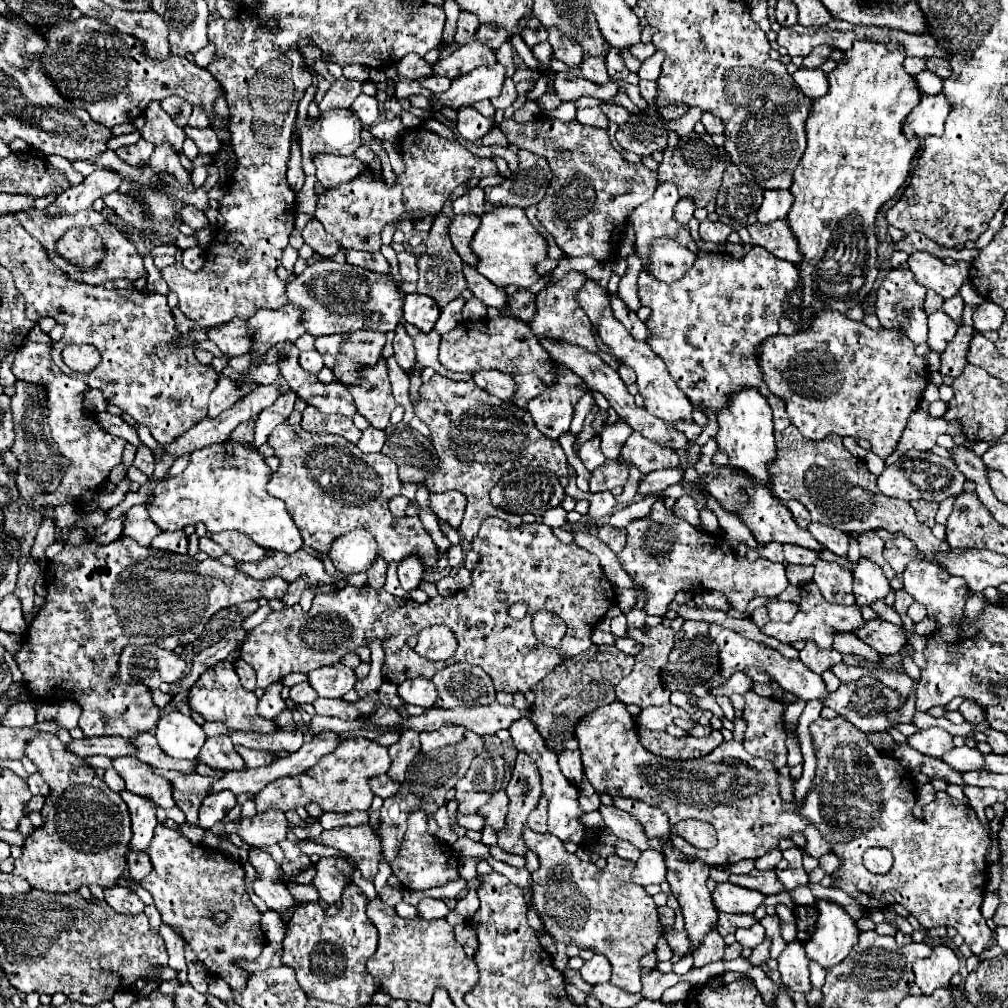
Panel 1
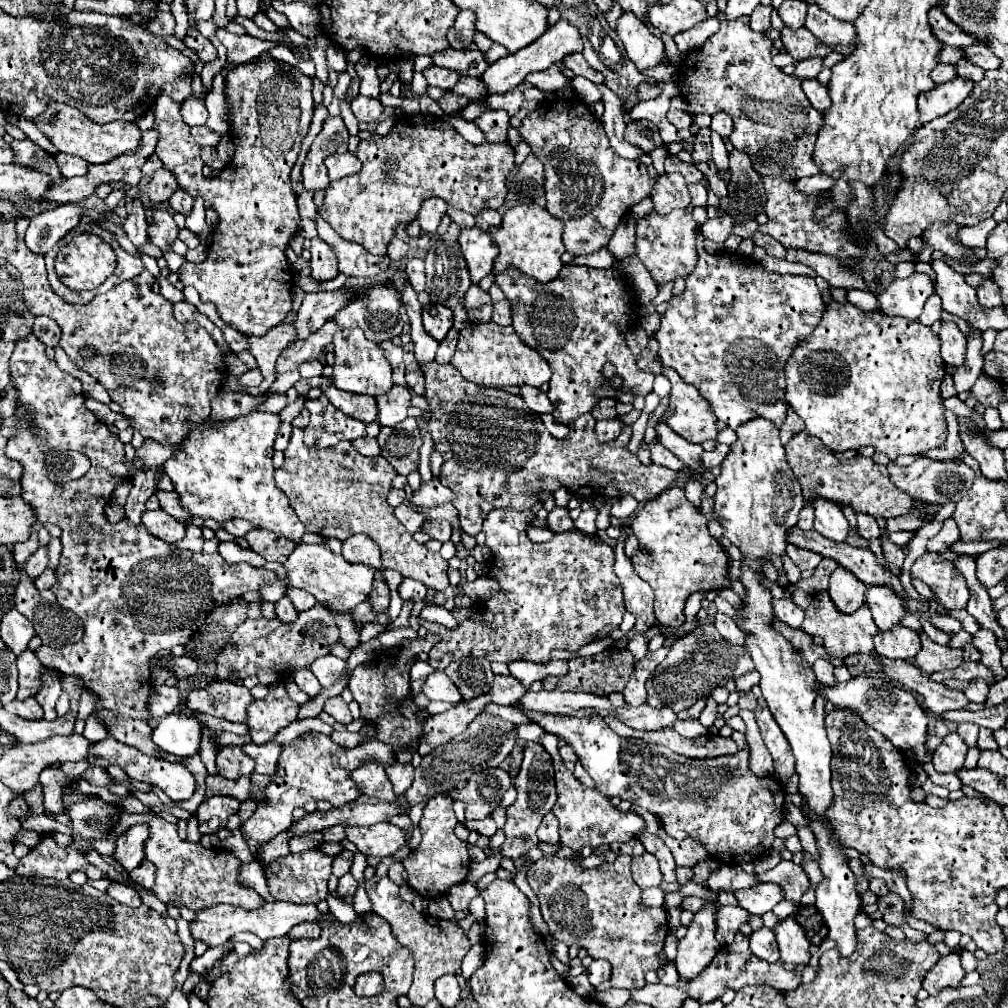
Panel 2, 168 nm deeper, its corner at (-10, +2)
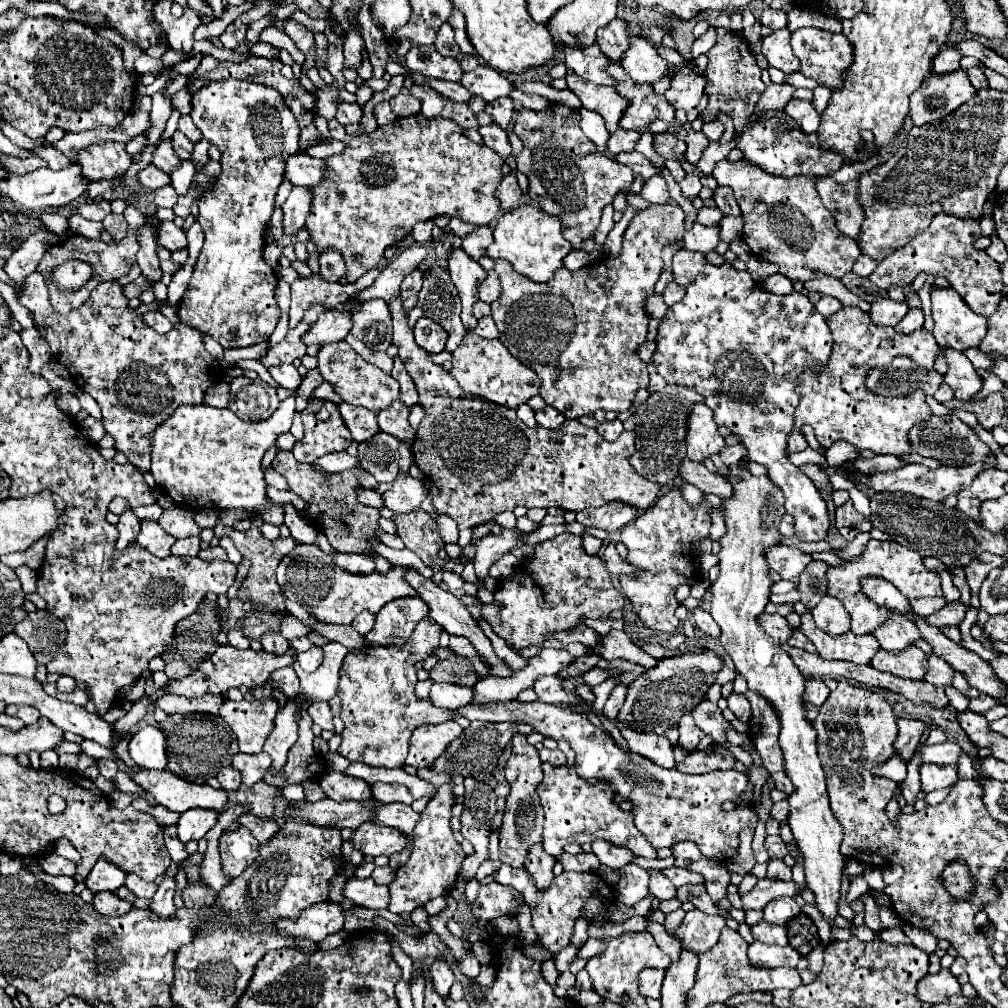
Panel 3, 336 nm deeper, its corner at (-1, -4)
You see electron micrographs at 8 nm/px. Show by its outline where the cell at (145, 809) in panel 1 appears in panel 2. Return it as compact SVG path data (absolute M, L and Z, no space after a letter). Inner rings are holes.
M132 826L118 840L112 858L126 870L132 872L144 860L144 840L148 838L148 826Z

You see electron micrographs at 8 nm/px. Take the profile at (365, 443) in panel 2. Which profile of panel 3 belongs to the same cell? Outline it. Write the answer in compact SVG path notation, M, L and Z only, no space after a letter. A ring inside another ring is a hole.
M335 452L335 454L327 454L323 458L319 458L313 466L323 468L327 472L343 472L343 470L351 470L355 468L359 462L357 456L351 456L347 452Z

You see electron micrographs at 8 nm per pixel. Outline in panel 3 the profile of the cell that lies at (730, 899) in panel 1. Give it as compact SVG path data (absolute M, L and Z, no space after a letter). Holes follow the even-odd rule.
M763 878L757 882L757 886L753 890L749 890L747 894L741 894L741 902L743 902L743 910L763 910L771 900L783 898L783 896L795 896L803 886L795 884L795 882L779 882L779 880L769 880Z

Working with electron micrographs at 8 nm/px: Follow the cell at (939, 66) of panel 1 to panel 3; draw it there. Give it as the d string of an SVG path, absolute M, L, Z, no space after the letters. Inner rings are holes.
M969 68L967 76L969 76L969 80L971 80L971 84L973 84L975 90L987 88L987 78L983 76L983 72L979 72L979 68Z

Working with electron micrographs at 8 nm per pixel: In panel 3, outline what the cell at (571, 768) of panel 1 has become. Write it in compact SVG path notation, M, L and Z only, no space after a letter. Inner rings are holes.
M541 748L539 750L539 758L541 758L541 762L549 762L551 766L563 766L565 764L565 754L559 748L557 750Z

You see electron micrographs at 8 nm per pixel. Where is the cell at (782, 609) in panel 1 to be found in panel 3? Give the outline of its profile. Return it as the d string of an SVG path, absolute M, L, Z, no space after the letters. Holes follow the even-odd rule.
M763 612L761 616L759 616L759 622L761 622L761 626L763 626L763 630L773 638L773 642L775 644L785 644L787 642L787 638L791 636L791 632L793 632L793 628L789 626L789 622L787 622L787 618L783 618L783 616L779 616L779 614L767 614L767 612Z

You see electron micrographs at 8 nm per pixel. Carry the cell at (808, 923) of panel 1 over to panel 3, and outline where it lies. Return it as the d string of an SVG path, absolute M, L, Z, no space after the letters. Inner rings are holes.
M799 914L793 920L787 922L787 934L789 934L789 944L795 948L801 956L807 956L817 944L819 944L819 934L815 922L807 914Z

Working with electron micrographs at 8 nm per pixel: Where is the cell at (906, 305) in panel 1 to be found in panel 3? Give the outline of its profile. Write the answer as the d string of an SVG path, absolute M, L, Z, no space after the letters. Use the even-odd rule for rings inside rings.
M877 298L873 304L871 304L871 320L873 324L877 326L895 326L897 322L901 322L901 318L909 312L909 306L907 302L897 302L897 300L891 300L891 298Z

